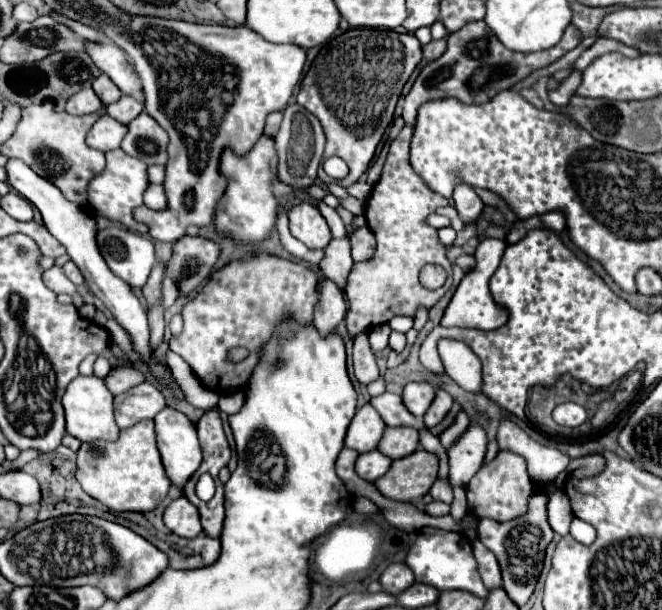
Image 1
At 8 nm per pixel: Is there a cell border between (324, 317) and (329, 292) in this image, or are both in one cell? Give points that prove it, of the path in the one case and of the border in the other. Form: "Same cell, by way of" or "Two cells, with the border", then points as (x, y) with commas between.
Same cell, by way of (327, 305)

